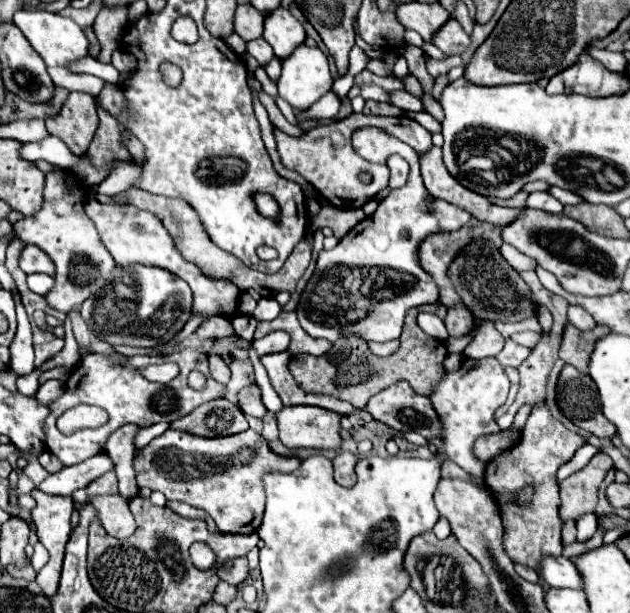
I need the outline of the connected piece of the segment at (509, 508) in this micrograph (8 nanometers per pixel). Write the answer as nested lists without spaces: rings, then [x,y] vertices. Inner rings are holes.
[[[539,404],[535,406],[533,414],[527,418],[519,444],[515,444],[507,452],[501,452],[499,456],[487,462],[485,484],[501,508],[501,520],[503,520],[503,530],[505,530],[503,548],[511,560],[537,570],[541,556],[561,554],[563,522],[559,518],[561,498],[559,498],[559,484],[555,476],[557,476],[559,466],[569,462],[583,444],[587,444],[585,438],[577,436],[575,432],[567,430],[561,422],[553,420],[547,406]],[[529,484],[533,486],[533,498],[529,506],[519,508],[511,504],[511,496],[521,492]]]

